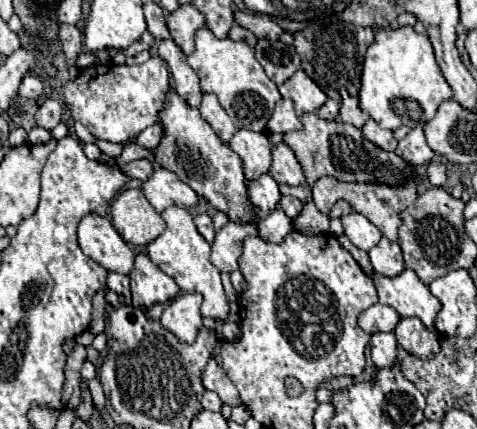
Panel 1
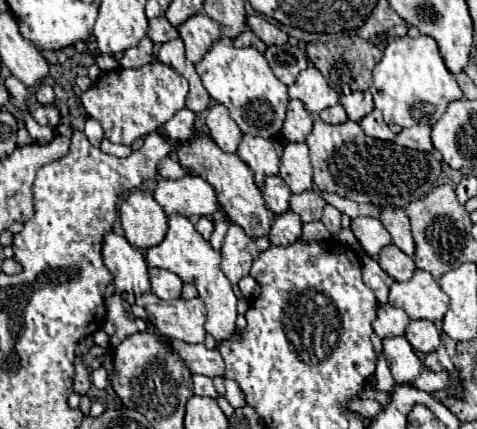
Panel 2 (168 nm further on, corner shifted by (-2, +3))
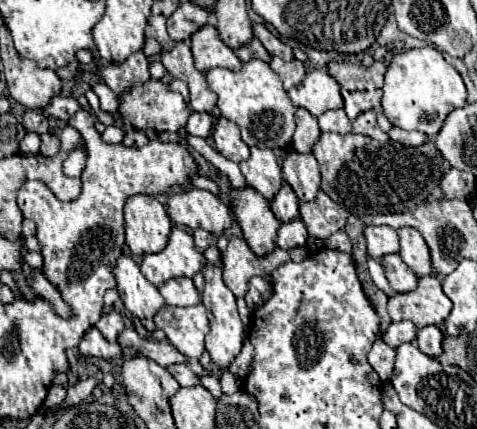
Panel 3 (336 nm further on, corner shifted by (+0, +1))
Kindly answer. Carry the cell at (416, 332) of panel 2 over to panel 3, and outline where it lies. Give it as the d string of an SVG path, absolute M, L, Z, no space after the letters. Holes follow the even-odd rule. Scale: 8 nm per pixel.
M428 325L428 327L420 327L416 331L416 339L414 339L416 347L430 355L430 357L438 357L442 353L442 333L438 327Z

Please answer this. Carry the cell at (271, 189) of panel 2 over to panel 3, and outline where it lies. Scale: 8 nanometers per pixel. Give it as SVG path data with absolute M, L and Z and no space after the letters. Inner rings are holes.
M284 183L278 195L274 195L274 199L270 201L270 207L276 219L280 221L292 221L298 217L298 197L288 183Z

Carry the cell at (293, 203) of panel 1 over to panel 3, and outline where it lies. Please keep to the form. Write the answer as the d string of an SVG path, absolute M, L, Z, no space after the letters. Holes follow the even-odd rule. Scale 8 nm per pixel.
M318 191L314 201L300 203L300 217L312 237L326 239L338 229L344 229L348 211L344 207L338 207L338 203L334 203L326 193Z

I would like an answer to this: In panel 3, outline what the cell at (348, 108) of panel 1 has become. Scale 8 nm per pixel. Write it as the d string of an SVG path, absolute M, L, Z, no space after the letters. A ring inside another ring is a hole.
M352 91L350 95L344 95L344 111L350 119L356 119L360 113L368 109L380 107L380 95L382 91Z

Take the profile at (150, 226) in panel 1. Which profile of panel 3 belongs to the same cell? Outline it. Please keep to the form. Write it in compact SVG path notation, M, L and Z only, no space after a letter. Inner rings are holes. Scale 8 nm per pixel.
M134 195L124 207L126 245L134 255L158 253L166 247L172 229L170 217L152 195Z

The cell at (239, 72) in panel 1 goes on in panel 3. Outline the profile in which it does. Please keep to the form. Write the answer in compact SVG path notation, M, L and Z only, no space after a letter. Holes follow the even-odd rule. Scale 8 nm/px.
M250 59L242 63L242 69L210 69L206 71L206 83L210 91L218 95L218 109L222 117L228 117L240 127L242 141L250 147L286 147L290 145L294 133L294 111L288 93L282 87L280 77L270 69L268 63L260 59Z

